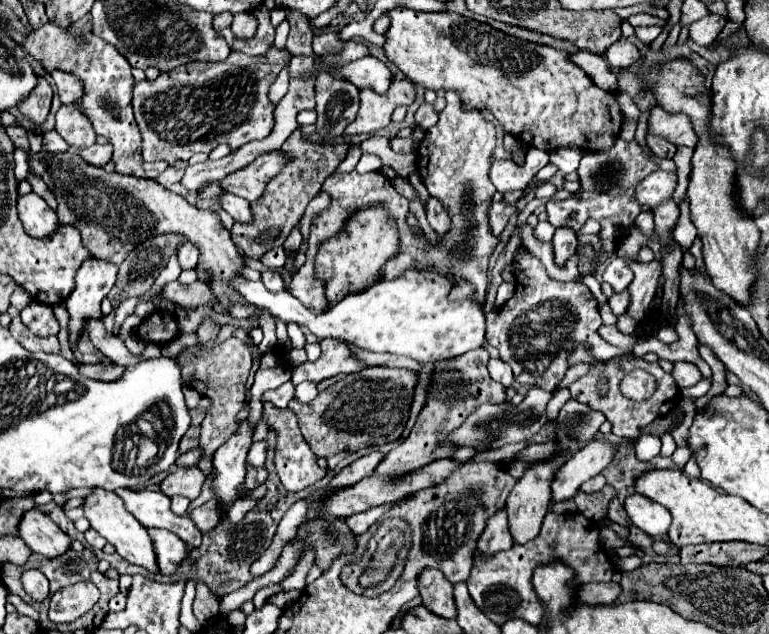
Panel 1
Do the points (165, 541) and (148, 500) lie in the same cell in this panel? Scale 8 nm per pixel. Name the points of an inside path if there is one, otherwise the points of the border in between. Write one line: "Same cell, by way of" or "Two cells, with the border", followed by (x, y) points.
Two cells, with the border (147, 529), (154, 527), (169, 530), (170, 532), (176, 534), (176, 536), (179, 536), (187, 544), (187, 547), (189, 547), (191, 551)

